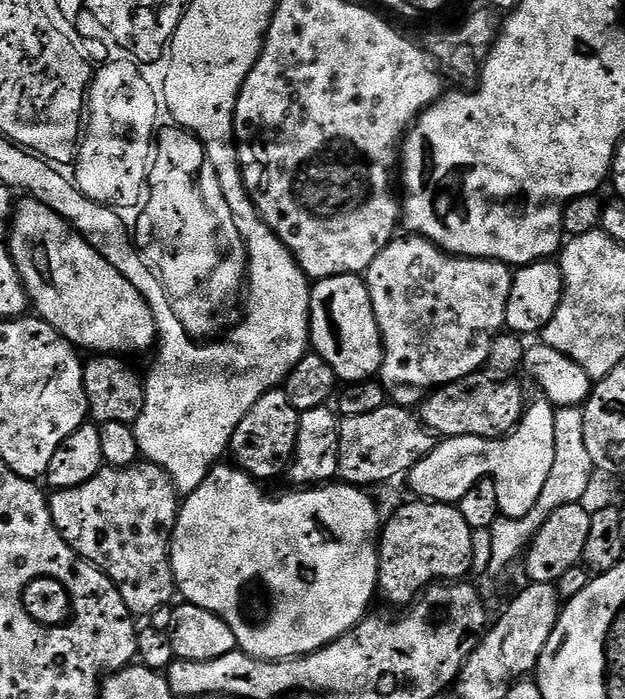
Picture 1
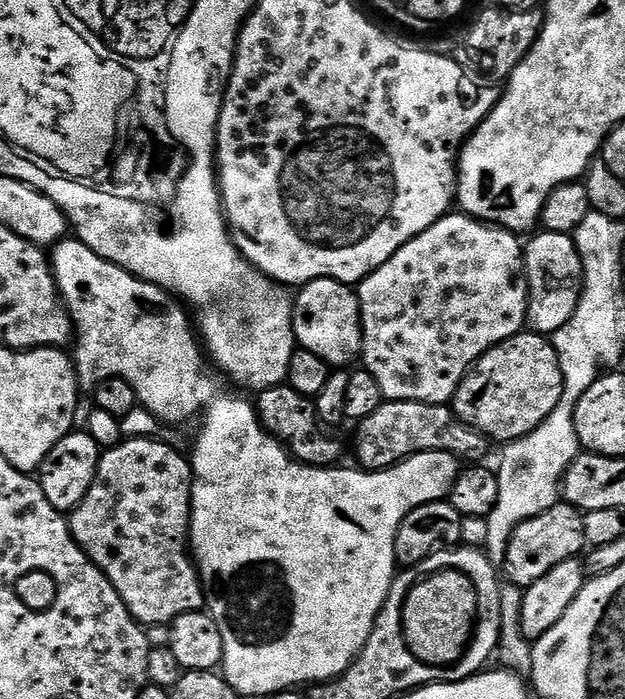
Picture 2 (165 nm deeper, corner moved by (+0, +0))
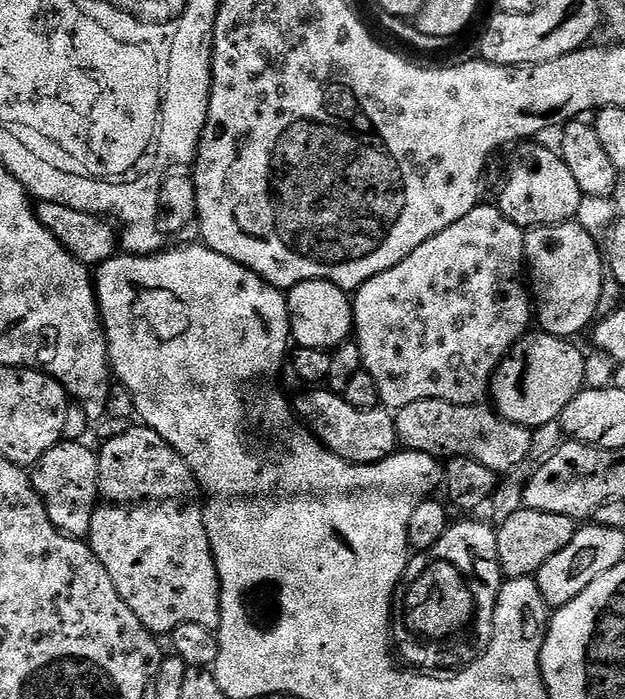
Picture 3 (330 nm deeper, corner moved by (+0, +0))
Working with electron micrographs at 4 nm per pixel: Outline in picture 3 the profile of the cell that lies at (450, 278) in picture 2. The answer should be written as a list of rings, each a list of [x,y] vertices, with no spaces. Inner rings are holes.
[[[478,206],[474,210],[470,210],[470,214],[466,214],[466,218],[454,222],[434,238],[422,242],[422,246],[418,246],[418,250],[414,250],[414,254],[410,254],[402,262],[398,262],[398,266],[370,278],[361,288],[355,289],[352,300],[354,343],[360,348],[362,354],[363,371],[368,372],[370,378],[374,378],[376,389],[380,395],[380,404],[389,410],[399,410],[410,406],[410,402],[422,402],[423,400],[441,400],[450,402],[454,406],[470,406],[481,403],[489,395],[493,374],[504,363],[513,346],[529,331],[528,323],[533,323],[534,304],[530,299],[529,289],[522,279],[526,272],[525,229],[510,222],[510,218],[506,218],[500,213],[499,207],[484,207]]]

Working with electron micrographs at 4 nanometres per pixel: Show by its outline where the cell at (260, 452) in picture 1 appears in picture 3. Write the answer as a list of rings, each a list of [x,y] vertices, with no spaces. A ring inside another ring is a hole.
[[[324,386],[304,391],[308,392],[294,400],[294,412],[299,423],[338,458],[348,464],[377,464],[398,451],[400,439],[396,433],[396,418],[389,409],[350,406],[339,391]]]

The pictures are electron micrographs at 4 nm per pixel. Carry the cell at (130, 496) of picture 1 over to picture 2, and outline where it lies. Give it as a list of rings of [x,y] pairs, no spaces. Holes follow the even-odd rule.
[[[128,438],[117,444],[114,448],[109,448],[101,455],[100,465],[96,471],[94,482],[82,498],[82,502],[70,514],[70,527],[73,538],[78,542],[78,546],[88,555],[102,570],[105,578],[118,590],[122,602],[130,610],[130,614],[136,623],[141,626],[150,624],[171,625],[182,614],[199,612],[205,607],[204,584],[200,581],[200,571],[196,569],[196,562],[192,558],[190,551],[190,529],[192,526],[192,466],[187,455],[184,456],[176,448],[171,448],[168,444],[163,444],[160,438]]]

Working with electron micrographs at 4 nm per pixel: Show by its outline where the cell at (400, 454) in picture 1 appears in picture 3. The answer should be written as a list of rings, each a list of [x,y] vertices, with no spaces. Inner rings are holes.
[[[441,400],[410,402],[410,406],[395,413],[395,418],[400,444],[410,452],[437,458],[469,456],[482,462],[482,466],[490,466],[497,474],[512,471],[527,456],[533,455],[533,433],[502,418],[495,407],[484,402],[470,406],[454,406]]]

